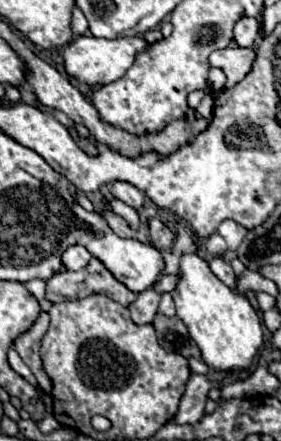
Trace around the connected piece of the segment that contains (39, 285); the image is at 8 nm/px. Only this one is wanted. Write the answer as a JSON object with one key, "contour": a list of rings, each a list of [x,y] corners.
{"contour":[[[30,279],[28,283],[24,283],[24,287],[38,299],[42,301],[44,299],[44,289],[46,289],[46,283],[42,279]]]}

